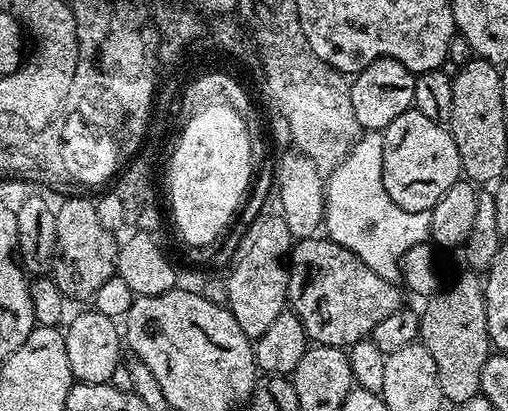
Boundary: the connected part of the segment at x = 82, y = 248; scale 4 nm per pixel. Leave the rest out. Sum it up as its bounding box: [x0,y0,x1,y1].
[52,196,117,301]

